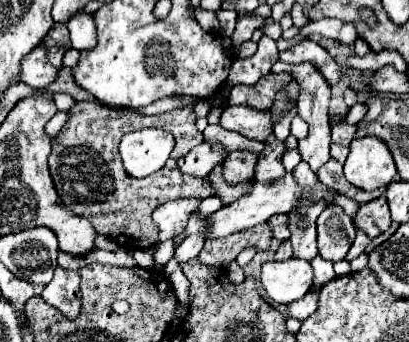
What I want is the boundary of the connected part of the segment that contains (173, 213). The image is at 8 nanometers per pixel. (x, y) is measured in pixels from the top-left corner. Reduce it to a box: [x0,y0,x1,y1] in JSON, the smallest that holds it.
[151,198,201,252]

